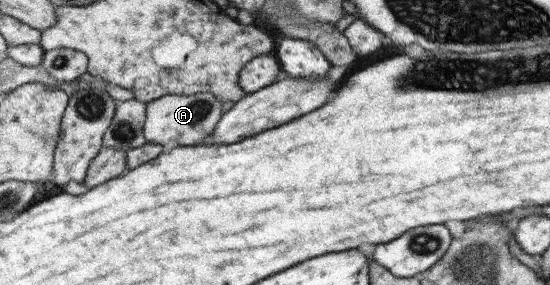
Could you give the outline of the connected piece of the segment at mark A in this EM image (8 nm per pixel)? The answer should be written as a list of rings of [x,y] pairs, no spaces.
[[[207,92],[193,95],[162,95],[145,104],[142,134],[145,143],[167,145],[175,141],[182,146],[204,143],[221,117],[221,101]]]

